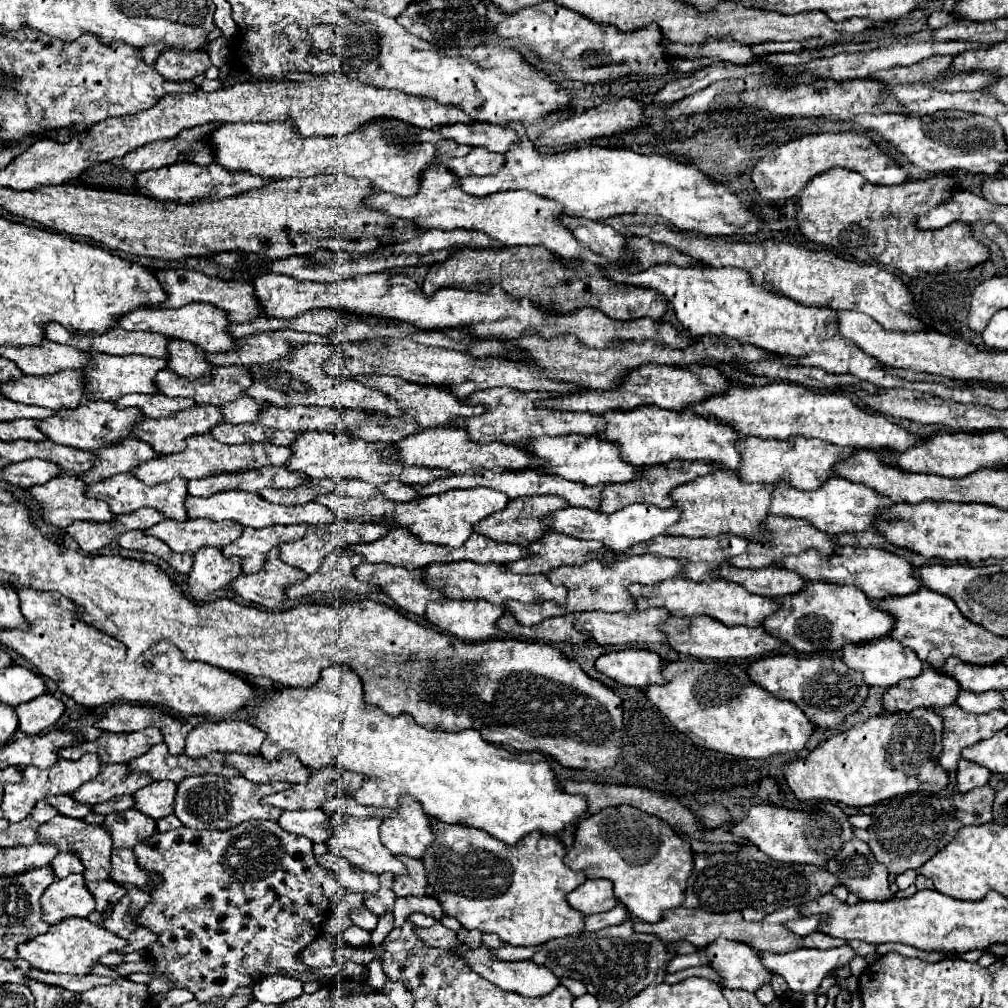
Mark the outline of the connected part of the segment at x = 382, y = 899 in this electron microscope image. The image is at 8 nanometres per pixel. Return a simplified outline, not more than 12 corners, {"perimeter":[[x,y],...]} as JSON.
{"perimeter":[[380,875],[380,891],[364,897],[376,917],[394,909],[394,875]]}

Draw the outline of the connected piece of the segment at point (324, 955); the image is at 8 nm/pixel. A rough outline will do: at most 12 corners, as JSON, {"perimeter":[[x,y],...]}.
{"perimeter":[[318,937],[302,951],[302,961],[310,967],[334,965],[334,953],[346,945],[340,937],[330,943]]}

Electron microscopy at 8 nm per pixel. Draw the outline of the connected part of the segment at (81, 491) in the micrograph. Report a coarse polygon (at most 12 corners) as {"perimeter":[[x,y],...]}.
{"perimeter":[[58,475],[28,493],[44,521],[108,523],[108,503],[88,497],[80,475]]}

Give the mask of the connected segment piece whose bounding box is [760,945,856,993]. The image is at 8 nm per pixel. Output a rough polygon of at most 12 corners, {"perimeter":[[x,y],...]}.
{"perimeter":[[852,947],[760,953],[792,991],[812,993]]}

